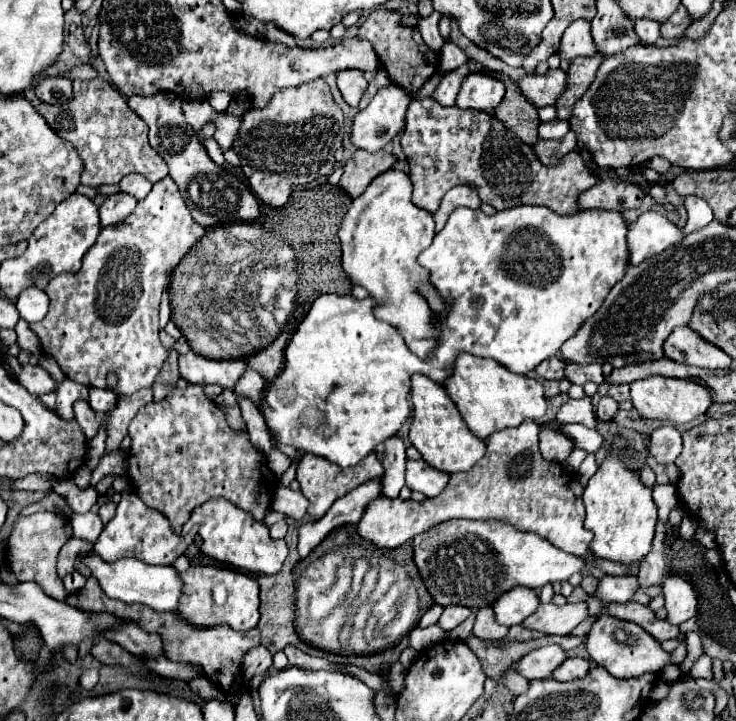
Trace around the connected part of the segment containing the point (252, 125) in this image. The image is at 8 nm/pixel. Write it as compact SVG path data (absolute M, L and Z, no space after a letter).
M323 79L277 91L265 109L249 109L241 117L233 151L241 159L243 175L255 195L269 207L281 209L297 185L307 185L325 177L335 167L335 151L345 133L343 111L333 101Z

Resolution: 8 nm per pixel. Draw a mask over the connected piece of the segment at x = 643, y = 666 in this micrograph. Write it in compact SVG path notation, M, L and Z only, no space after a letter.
M607 613L599 615L597 621L591 625L591 629L587 633L587 651L595 665L605 667L611 675L615 675L619 679L639 677L643 673L657 673L665 665L671 663L669 653L665 653L661 649L661 645L643 631L643 627L629 623L629 621L615 619Z

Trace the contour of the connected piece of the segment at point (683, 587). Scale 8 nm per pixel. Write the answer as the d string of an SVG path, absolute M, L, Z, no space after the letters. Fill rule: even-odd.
M671 575L665 581L665 609L667 621L679 625L697 613L697 595L689 581L679 575Z

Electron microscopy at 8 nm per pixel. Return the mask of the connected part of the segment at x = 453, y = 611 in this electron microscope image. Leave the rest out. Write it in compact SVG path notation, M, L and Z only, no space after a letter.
M449 605L443 609L443 615L439 617L439 627L443 631L451 631L455 629L459 623L463 623L467 617L471 615L471 609L469 607L463 607L463 605Z

